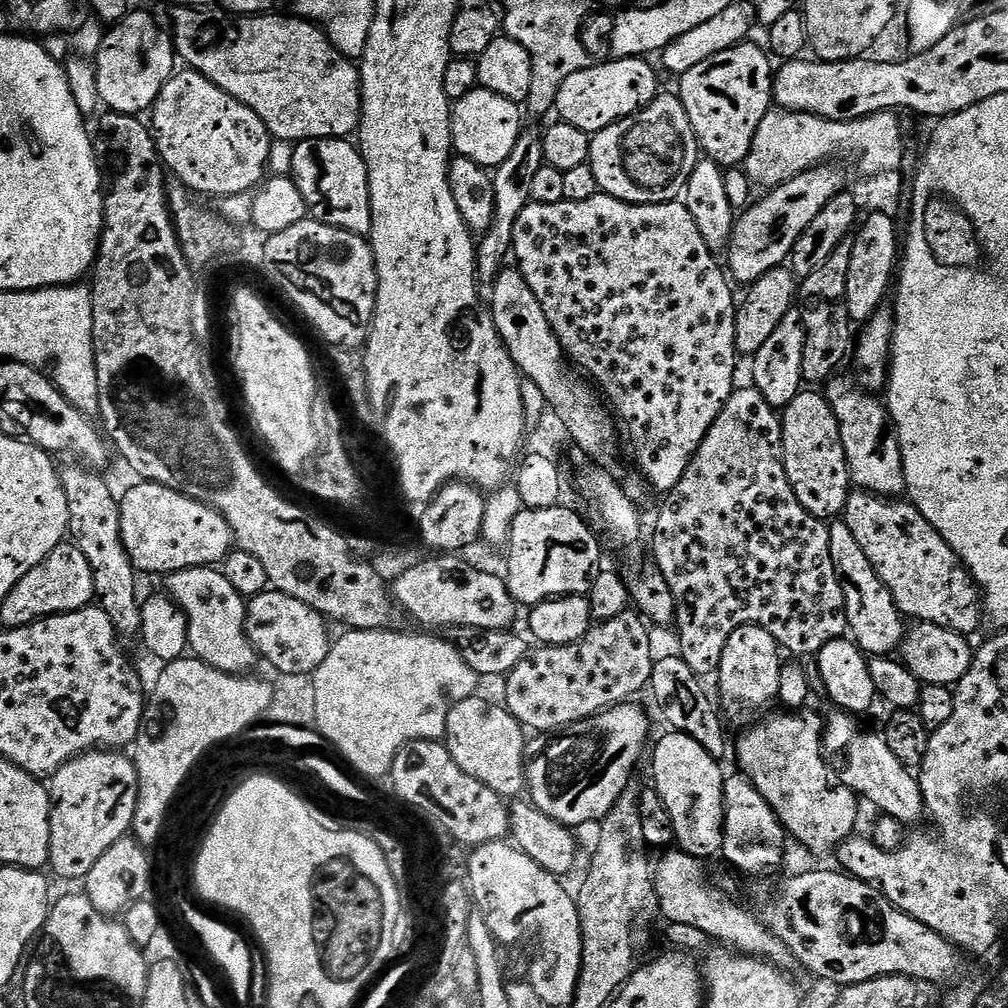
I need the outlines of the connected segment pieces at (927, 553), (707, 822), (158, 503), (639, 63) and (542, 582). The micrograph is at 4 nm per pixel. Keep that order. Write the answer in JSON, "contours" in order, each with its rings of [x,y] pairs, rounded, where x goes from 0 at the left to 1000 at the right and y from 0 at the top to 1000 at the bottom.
{"contours":[[[[846,486],[841,490],[835,518],[843,522],[843,530],[863,554],[863,562],[875,573],[897,612],[953,629],[971,625],[972,614],[978,611],[972,584],[949,548],[904,498]]],[[[660,725],[660,730],[650,738],[647,746],[647,774],[651,787],[665,804],[669,815],[670,836],[674,844],[702,855],[705,849],[713,850],[717,839],[718,794],[720,766],[714,763],[715,755],[705,750],[688,732],[679,726]]],[[[135,478],[119,497],[119,537],[123,539],[129,558],[139,569],[170,569],[186,563],[201,563],[214,562],[221,557],[227,548],[231,547],[232,537],[230,527],[220,514],[218,508],[213,508],[206,500],[196,498],[185,490],[177,490],[177,486],[169,486],[160,480]]],[[[639,58],[622,60],[604,59],[604,63],[588,63],[586,67],[565,73],[552,94],[551,114],[559,122],[573,125],[573,129],[584,133],[595,131],[601,125],[640,107],[653,94],[651,71]]],[[[561,502],[521,504],[510,514],[508,531],[503,537],[505,589],[516,601],[529,601],[557,591],[580,591],[597,565],[595,540],[583,520]]]]}

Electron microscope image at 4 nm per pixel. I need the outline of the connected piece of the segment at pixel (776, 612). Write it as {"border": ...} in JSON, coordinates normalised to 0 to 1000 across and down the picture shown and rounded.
{"border":[[[749,383],[742,385],[731,384],[726,393],[718,400],[718,406],[712,411],[708,423],[696,435],[692,446],[687,452],[685,462],[681,462],[681,470],[677,470],[677,478],[669,482],[667,488],[658,493],[659,501],[651,512],[651,525],[647,528],[647,552],[652,563],[657,565],[661,577],[665,581],[665,589],[671,594],[670,626],[675,632],[675,652],[688,665],[688,669],[695,673],[713,668],[716,657],[716,645],[720,645],[720,637],[728,625],[732,625],[741,619],[751,619],[764,628],[779,648],[787,647],[787,652],[808,653],[819,641],[819,637],[827,637],[834,634],[841,627],[841,614],[839,613],[839,597],[835,589],[835,581],[831,569],[827,565],[827,554],[823,554],[823,530],[822,521],[806,512],[792,498],[784,478],[780,474],[780,462],[778,461],[778,432],[776,431],[776,413],[771,406],[756,395],[756,391]]]}

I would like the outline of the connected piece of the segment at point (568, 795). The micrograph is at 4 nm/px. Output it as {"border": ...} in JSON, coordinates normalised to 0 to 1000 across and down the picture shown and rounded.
{"border":[[[631,696],[611,698],[551,728],[536,728],[522,738],[520,772],[527,798],[542,812],[574,822],[574,817],[594,815],[628,777],[627,765],[644,741],[643,710]]]}

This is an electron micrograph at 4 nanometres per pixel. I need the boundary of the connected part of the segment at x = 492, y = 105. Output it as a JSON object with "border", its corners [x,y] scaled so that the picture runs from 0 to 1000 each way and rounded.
{"border":[[[475,85],[462,97],[448,103],[448,145],[453,156],[477,163],[485,169],[502,161],[518,130],[517,104]]]}

